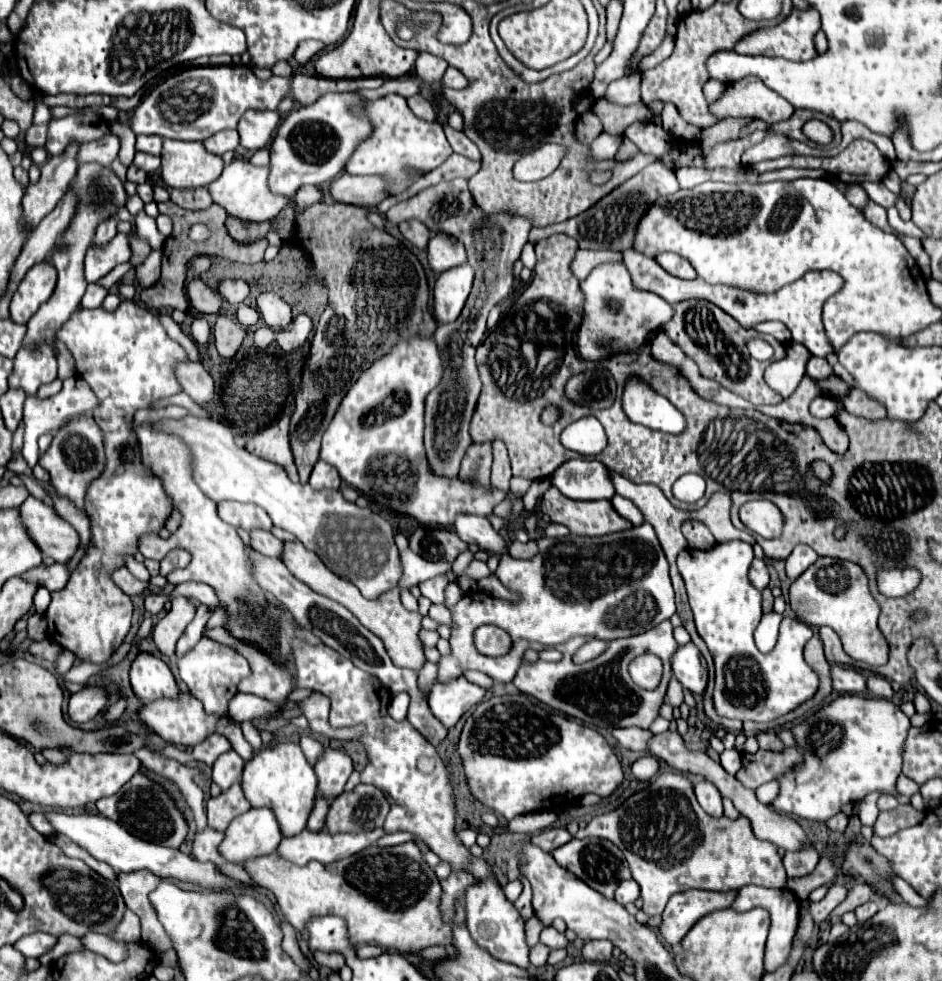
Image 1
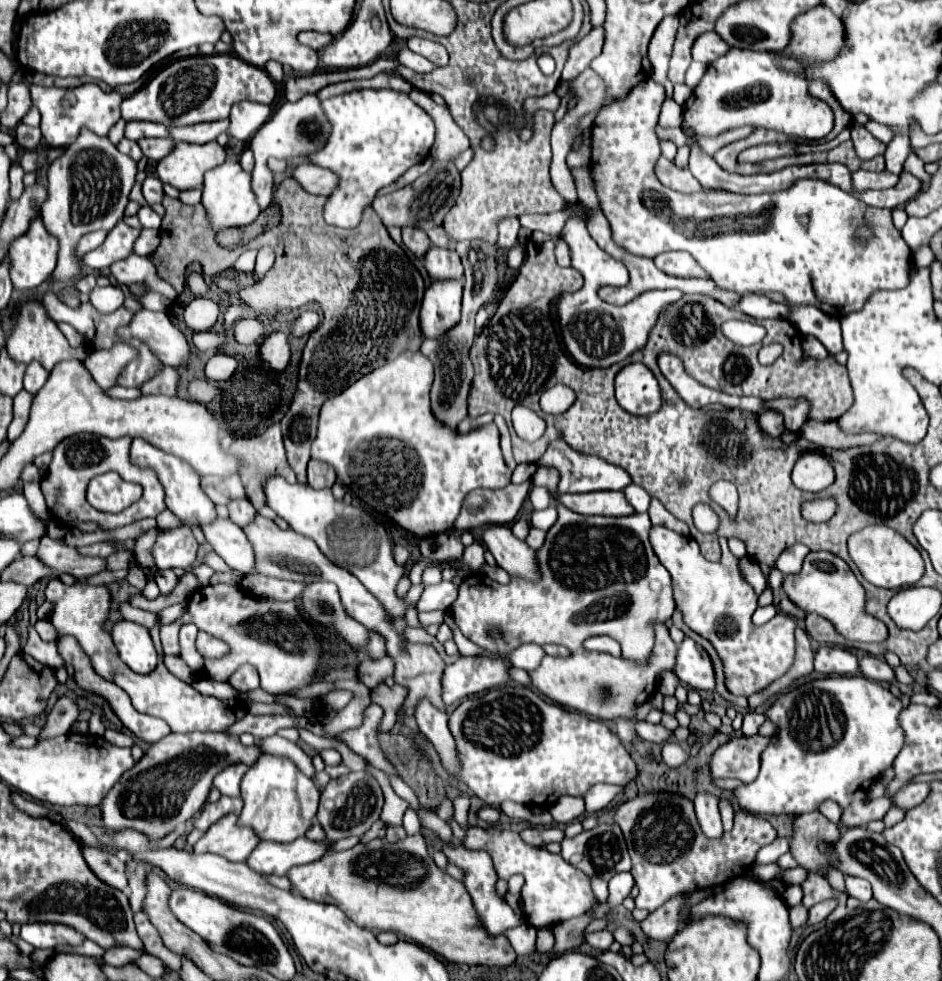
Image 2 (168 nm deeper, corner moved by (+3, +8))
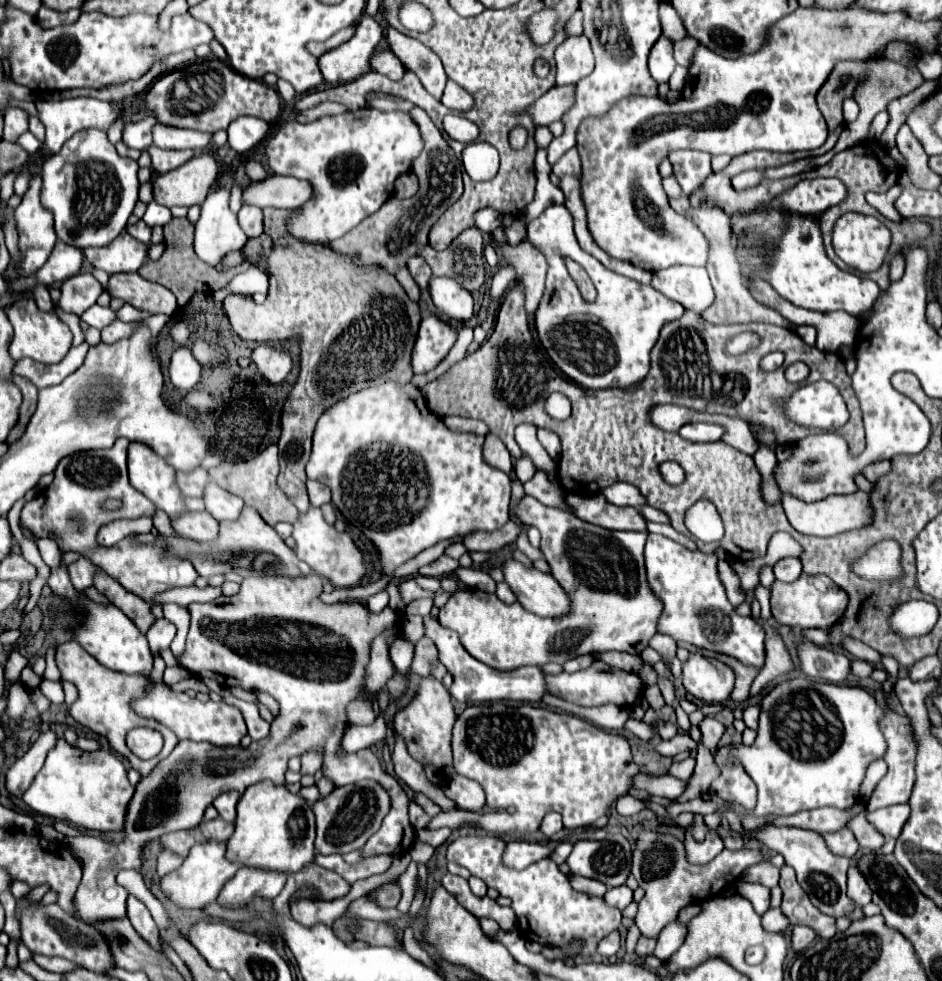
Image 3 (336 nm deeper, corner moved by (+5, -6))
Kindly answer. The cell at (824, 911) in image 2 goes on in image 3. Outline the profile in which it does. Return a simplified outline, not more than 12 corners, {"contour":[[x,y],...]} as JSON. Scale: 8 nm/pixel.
{"contour":[[808,926],[792,928],[790,946],[796,952],[808,948],[816,930]]}

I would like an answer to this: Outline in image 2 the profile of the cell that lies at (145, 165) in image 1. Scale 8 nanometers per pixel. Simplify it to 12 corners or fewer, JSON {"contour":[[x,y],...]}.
{"contour":[[142,138],[146,158],[160,160],[174,150],[172,138]]}

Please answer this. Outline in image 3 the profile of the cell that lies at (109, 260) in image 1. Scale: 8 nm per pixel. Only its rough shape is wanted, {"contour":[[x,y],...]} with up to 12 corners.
{"contour":[[122,232],[104,248],[86,248],[94,268],[108,274],[136,272],[146,244]]}

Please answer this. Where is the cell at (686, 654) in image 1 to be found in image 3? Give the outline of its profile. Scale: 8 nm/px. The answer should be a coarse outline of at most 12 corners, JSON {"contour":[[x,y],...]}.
{"contour":[[692,654],[682,684],[708,704],[722,704],[734,674],[714,658]]}

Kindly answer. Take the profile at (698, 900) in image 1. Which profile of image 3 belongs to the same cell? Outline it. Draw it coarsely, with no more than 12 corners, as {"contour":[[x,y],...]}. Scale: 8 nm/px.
{"contour":[[640,936],[636,954],[648,956],[656,948],[656,938]]}

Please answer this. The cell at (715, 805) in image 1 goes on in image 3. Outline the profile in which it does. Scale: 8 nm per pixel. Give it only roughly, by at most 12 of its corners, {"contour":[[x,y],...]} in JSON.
{"contour":[[686,832],[686,850],[692,864],[706,864],[724,850],[716,832],[702,842]]}

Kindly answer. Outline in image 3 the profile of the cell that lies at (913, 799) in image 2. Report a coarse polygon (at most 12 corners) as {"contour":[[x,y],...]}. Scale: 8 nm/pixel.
{"contour":[[908,804],[868,812],[874,828],[898,838],[908,816]]}

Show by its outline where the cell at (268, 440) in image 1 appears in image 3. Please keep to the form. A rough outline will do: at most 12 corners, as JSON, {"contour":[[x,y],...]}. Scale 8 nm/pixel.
{"contour":[[278,448],[222,462],[210,478],[264,522],[292,522],[296,506],[280,490]]}

